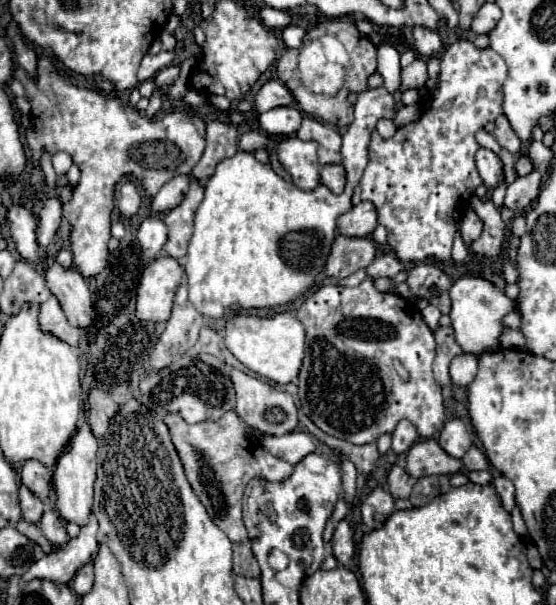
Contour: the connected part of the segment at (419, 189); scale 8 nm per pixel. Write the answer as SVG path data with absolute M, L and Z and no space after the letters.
M458 40L446 48L440 62L438 84L432 98L422 102L422 114L416 122L402 126L394 132L392 138L384 140L374 130L372 140L368 146L368 166L364 176L354 190L352 202L358 204L362 200L374 202L378 210L378 220L388 232L388 244L402 260L402 264L434 258L434 260L448 260L452 252L454 232L458 228L460 216L466 210L474 190L482 184L480 174L474 164L474 154L480 148L474 134L486 124L494 122L502 114L502 84L506 80L506 64L504 60L492 52L490 48L478 50L468 40Z

